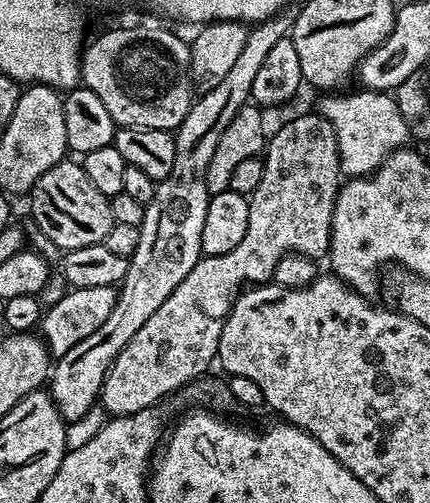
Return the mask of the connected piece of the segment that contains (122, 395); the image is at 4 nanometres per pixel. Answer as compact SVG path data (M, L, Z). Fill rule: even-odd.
M310 112L310 114L301 114L298 118L293 118L290 122L285 122L277 131L272 131L271 137L268 139L267 145L263 151L263 180L259 180L259 188L255 188L253 193L248 195L249 211L247 212L247 232L243 232L243 240L239 240L239 244L235 244L235 248L231 248L231 252L226 254L210 254L202 256L195 264L195 268L191 268L191 272L187 272L187 276L183 276L183 284L179 284L179 288L175 288L175 292L171 292L171 296L167 296L167 300L163 300L163 304L159 304L158 310L143 324L143 328L139 328L139 332L135 332L135 336L131 336L131 340L127 340L127 344L119 352L119 356L109 365L109 374L103 380L103 388L99 405L105 409L106 415L118 418L119 416L127 416L135 412L143 412L144 410L152 410L158 404L160 398L165 398L168 394L173 394L176 390L184 391L187 384L192 384L209 370L209 365L214 365L217 349L219 348L219 332L223 332L223 324L225 318L231 312L233 301L236 300L241 291L246 289L250 284L265 284L270 281L275 272L275 264L279 264L279 260L283 260L287 254L302 254L304 258L321 260L328 255L329 241L331 240L331 216L335 208L335 200L337 192L343 185L343 175L341 173L341 165L339 164L339 148L335 140L335 128L331 128L331 124L326 118L319 113Z

